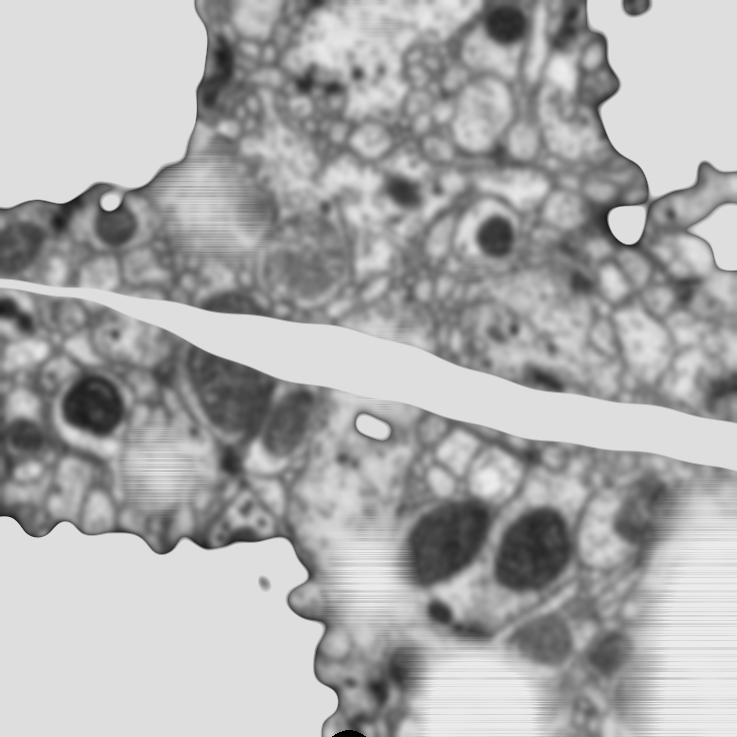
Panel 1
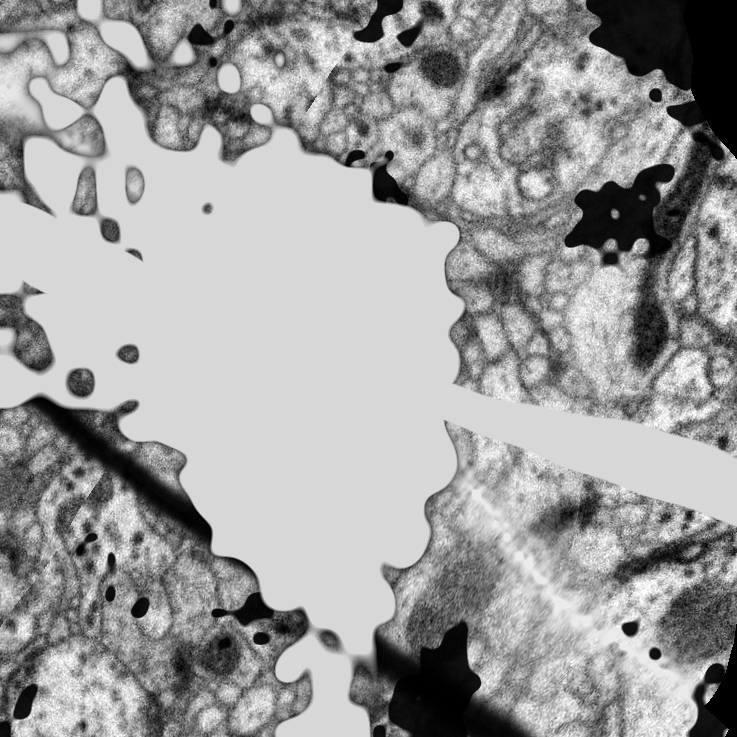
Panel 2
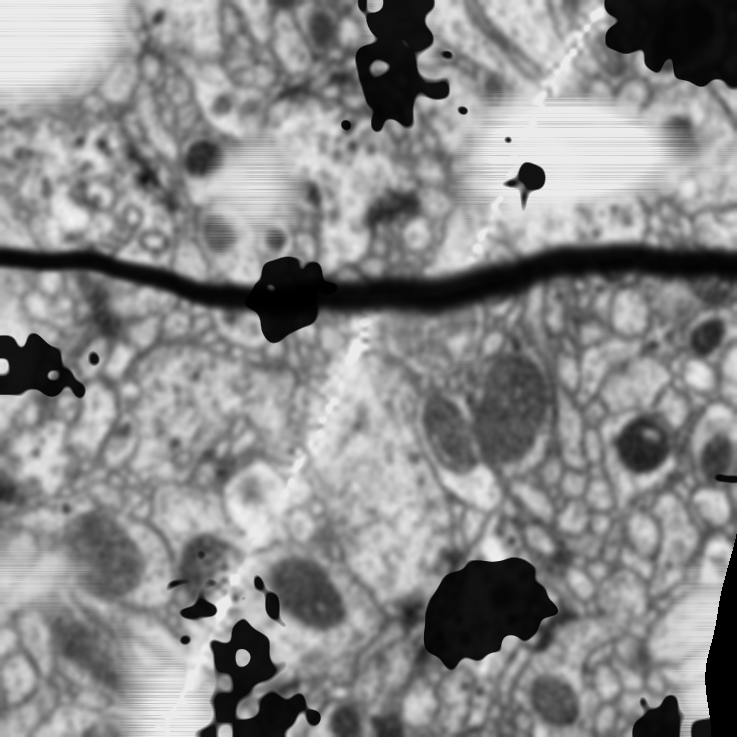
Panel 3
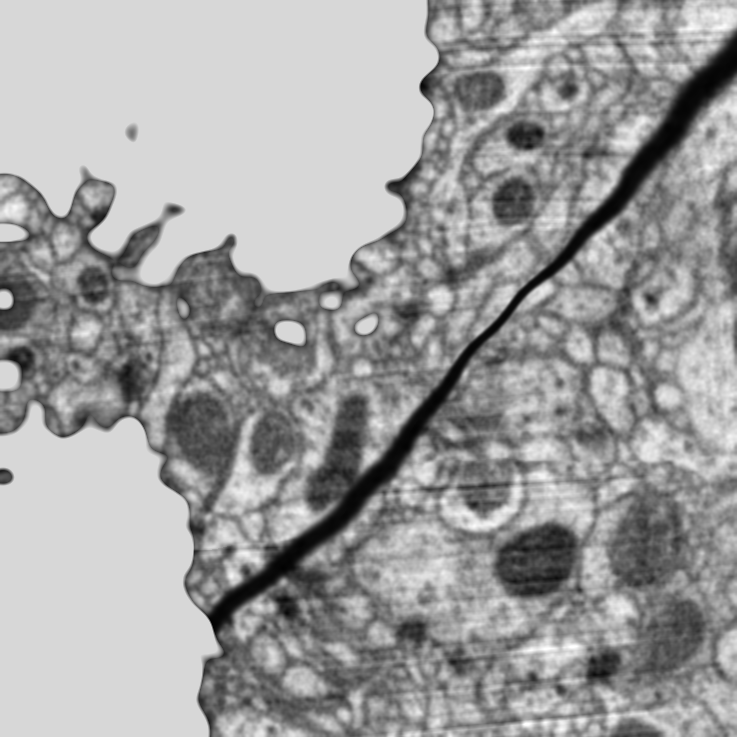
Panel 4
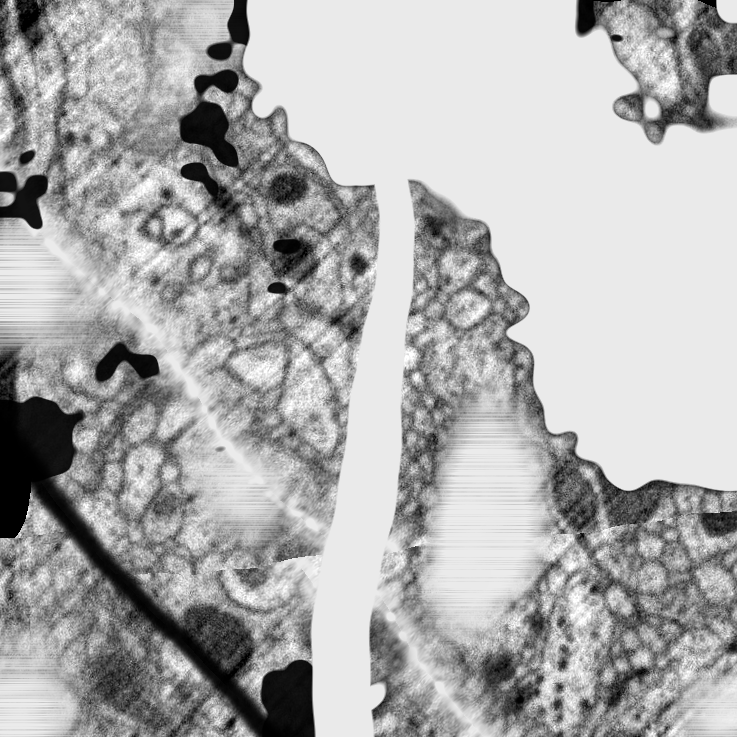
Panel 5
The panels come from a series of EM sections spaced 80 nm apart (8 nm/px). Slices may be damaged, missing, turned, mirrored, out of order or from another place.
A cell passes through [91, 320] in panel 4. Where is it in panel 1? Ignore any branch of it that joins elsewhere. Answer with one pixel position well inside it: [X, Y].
[98, 277]

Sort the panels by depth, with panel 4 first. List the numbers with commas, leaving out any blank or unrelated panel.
4, 5, 3, 2, 1

